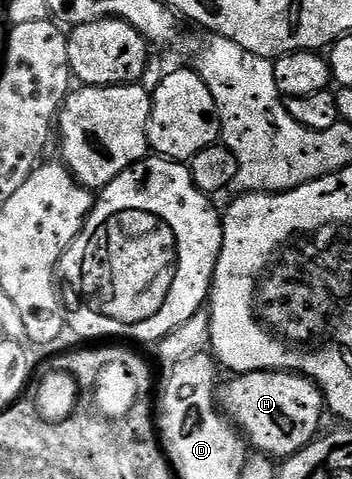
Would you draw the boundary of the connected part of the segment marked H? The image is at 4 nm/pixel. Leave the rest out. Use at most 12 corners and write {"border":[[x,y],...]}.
{"border":[[287,371],[231,379],[227,412],[253,450],[316,440],[326,398]]}

